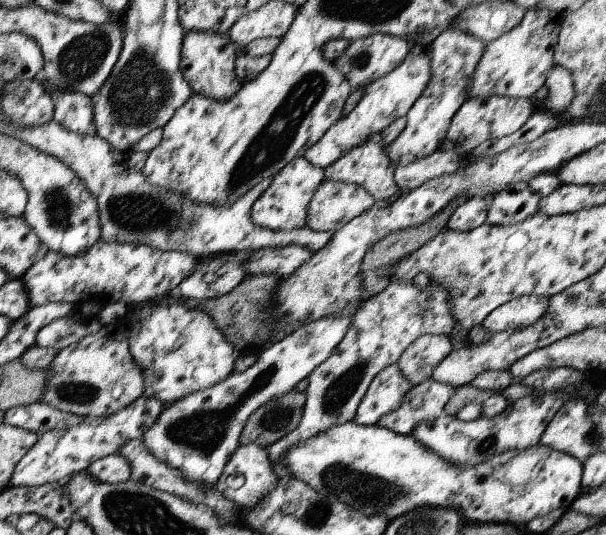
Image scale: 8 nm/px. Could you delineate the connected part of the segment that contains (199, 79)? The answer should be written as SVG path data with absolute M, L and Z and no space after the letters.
M185 31L180 53L180 71L193 93L204 95L216 101L230 99L240 91L240 82L234 73L236 57L241 50L229 39L228 35L210 31Z

